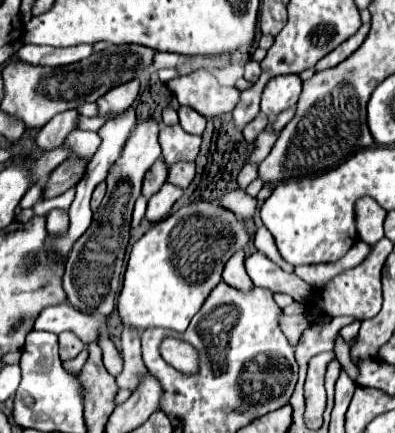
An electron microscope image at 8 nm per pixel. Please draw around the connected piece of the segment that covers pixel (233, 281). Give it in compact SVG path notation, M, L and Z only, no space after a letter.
M244 251L234 253L234 255L230 257L228 265L224 267L222 279L224 279L230 287L234 287L234 289L238 289L238 291L244 291L244 293L254 287L254 285L252 285L252 279L248 277L248 273L246 273L246 269L244 269Z

